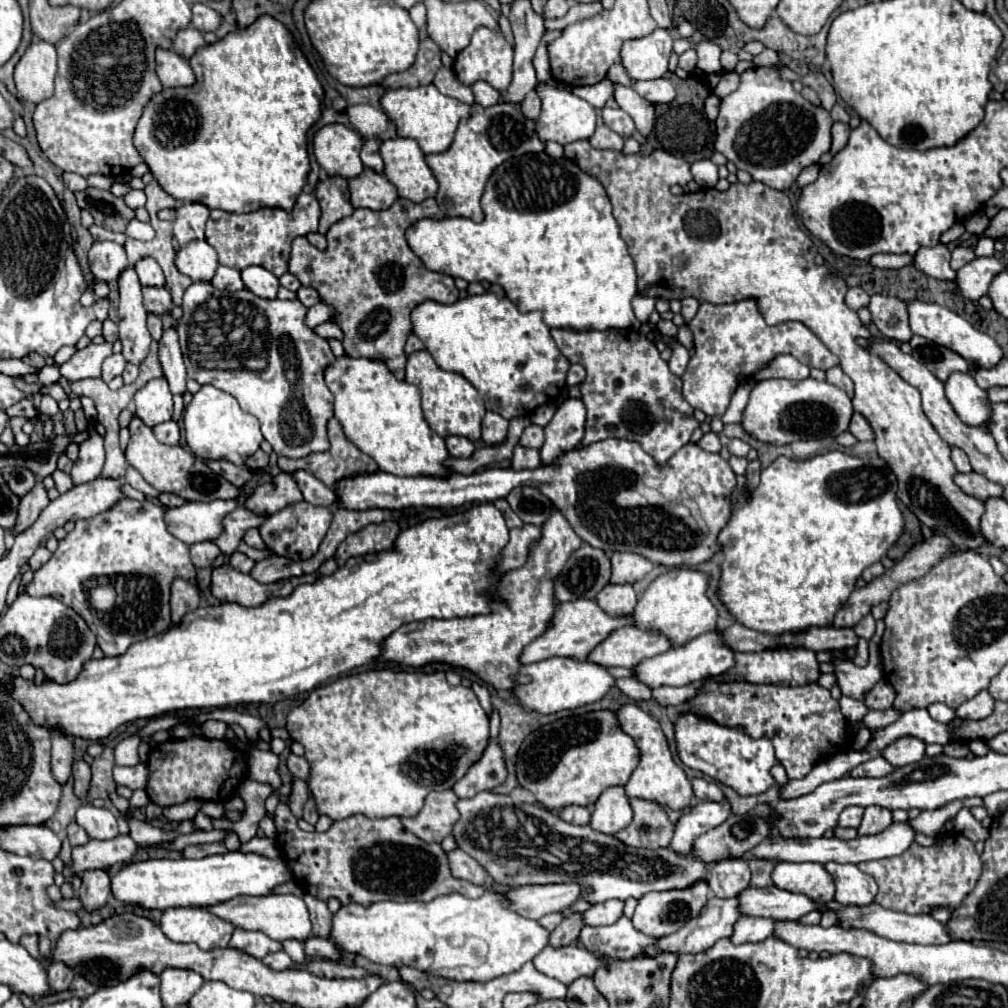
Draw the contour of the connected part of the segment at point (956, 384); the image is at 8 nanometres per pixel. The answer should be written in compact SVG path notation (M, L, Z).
M950 375L946 381L946 397L964 425L984 427L990 423L990 399L986 389L980 389L972 375Z

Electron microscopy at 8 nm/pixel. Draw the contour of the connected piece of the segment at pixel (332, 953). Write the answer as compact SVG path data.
M308 937L304 941L304 951L308 957L320 957L320 959L334 959L338 961L340 959L340 953L336 951L334 943L328 941L328 939L318 939L318 937Z

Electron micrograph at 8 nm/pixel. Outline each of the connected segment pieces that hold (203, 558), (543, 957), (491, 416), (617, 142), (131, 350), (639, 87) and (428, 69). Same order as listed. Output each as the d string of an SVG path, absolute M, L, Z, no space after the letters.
M194 543L190 547L190 555L192 555L192 563L196 569L202 569L202 567L212 567L214 559L220 555L220 549L214 545L214 543Z
M544 947L540 955L534 957L534 965L544 975L550 975L566 985L576 981L578 977L594 977L602 959L584 947Z
M488 411L486 417L482 419L482 439L488 445L500 445L506 439L508 433L508 419L502 415Z
M598 125L596 133L588 139L592 147L596 149L614 149L614 151L622 151L624 145L624 137L620 137L618 133L614 133L608 125Z
M126 267L118 277L120 289L120 303L118 303L118 317L120 317L120 343L122 355L126 361L140 365L142 359L148 355L152 337L146 327L148 311L142 301L142 283L134 271L134 267Z
M650 79L650 81L634 81L632 89L648 99L650 103L670 103L676 97L676 89L668 79Z
M424 39L418 47L418 55L416 55L414 65L406 71L388 75L380 85L386 89L400 89L400 87L412 89L418 85L430 85L436 71L442 67L440 55L442 55L440 47L432 39Z

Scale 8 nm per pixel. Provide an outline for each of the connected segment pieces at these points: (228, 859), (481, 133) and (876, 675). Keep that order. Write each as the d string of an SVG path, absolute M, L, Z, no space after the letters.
M228 851L224 855L212 855L202 859L148 859L148 861L134 861L122 867L116 875L112 875L112 895L122 901L142 909L170 909L170 907L210 907L234 899L238 895L268 895L272 893L274 885L280 885L290 879L290 869L284 859L268 859L256 853L240 853Z
M474 103L470 111L472 115L460 121L450 149L438 155L426 155L426 163L440 183L440 189L436 193L440 211L448 217L468 217L482 221L484 213L480 207L480 197L494 167L514 155L544 151L544 143L536 135L534 121L522 115L520 105L496 103L494 107L484 109L482 105Z
M884 620L876 622L876 631L869 640L869 660L866 667L856 667L854 663L842 661L842 659L832 659L834 665L834 675L836 683L842 691L842 695L848 695L852 699L862 701L864 693L882 677L882 659L878 645L881 644L882 636L885 629Z

